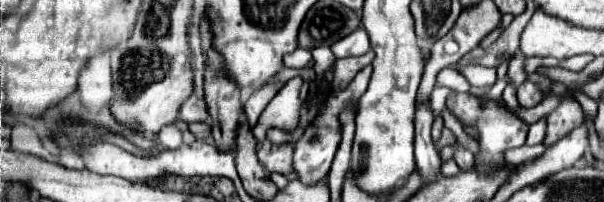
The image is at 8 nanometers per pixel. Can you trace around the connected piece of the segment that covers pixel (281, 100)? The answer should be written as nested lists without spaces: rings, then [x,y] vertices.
[[[300,76],[292,78],[276,96],[274,100],[266,106],[266,110],[262,112],[258,126],[252,130],[254,138],[258,140],[258,148],[264,142],[266,130],[276,126],[282,130],[292,132],[298,122],[300,122],[300,108],[302,108],[302,100],[300,100],[300,88],[302,88],[304,80]]]

